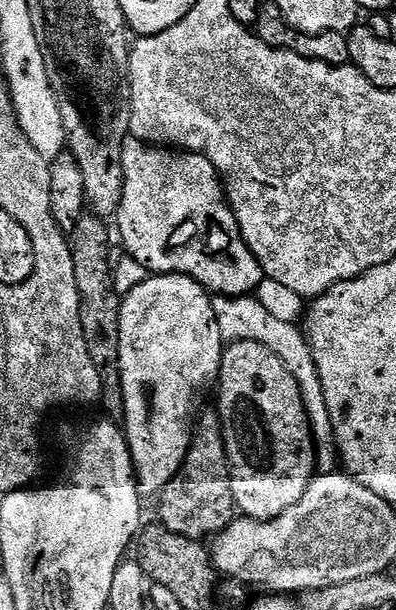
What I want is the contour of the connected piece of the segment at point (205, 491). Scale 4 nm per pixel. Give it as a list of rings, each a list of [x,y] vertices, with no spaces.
[[[210,408],[201,414],[202,411],[193,423],[190,447],[180,472],[161,492],[162,507],[158,514],[162,517],[159,518],[161,525],[166,526],[168,532],[176,532],[176,536],[185,538],[210,540],[220,531],[226,530],[235,518],[231,515],[230,492],[222,452],[221,438],[224,432],[217,421],[218,411]]]

